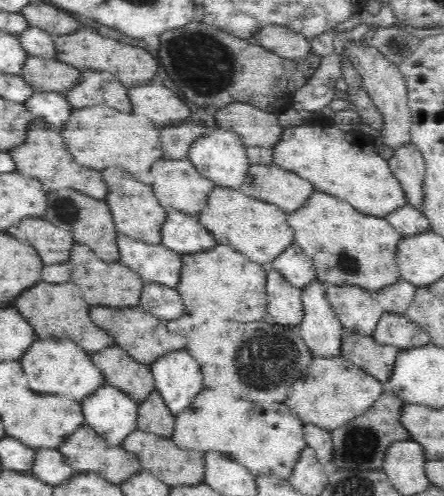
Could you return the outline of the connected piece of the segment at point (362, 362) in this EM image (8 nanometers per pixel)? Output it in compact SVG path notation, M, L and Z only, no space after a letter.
M345 332L340 356L385 383L401 351L400 347L377 343L372 336Z

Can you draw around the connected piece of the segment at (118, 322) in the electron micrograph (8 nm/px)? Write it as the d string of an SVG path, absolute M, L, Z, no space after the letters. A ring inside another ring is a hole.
M92 306L90 308L90 318L92 318L92 322L96 326L104 328L108 334L112 335L114 344L126 350L133 359L148 365L172 351L184 350L188 342L188 337L185 334L180 332L172 334L168 327L164 326L165 321L156 318L149 312L142 312L140 308L102 308L102 306Z

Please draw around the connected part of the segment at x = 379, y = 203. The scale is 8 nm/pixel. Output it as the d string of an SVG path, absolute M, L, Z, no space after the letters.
M292 126L283 130L280 140L272 147L274 165L309 180L316 191L344 199L361 213L385 217L406 205L405 192L399 180L392 174L388 161L372 148L356 143L356 138L348 131L338 130L333 126Z

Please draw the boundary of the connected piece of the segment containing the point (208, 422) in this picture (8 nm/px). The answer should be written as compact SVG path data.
M203 390L187 409L175 414L174 432L170 439L180 448L202 453L217 451L245 466L254 475L273 474L287 479L300 454L307 447L305 423L285 402L256 404L238 400L220 390Z

